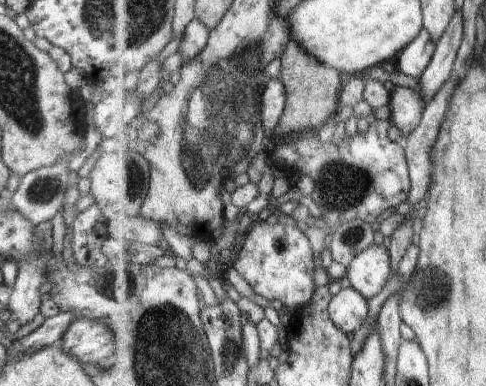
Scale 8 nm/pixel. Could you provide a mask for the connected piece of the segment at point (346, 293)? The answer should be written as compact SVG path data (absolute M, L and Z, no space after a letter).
M351 286L342 289L332 301L332 318L351 336L368 320L370 300L358 288Z

